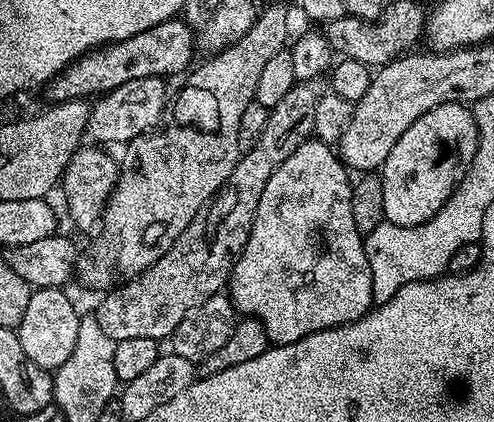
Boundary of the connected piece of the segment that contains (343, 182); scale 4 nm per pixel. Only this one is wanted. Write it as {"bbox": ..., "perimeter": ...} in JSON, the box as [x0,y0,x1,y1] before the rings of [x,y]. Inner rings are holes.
{"bbox":[226,139,373,345],"perimeter":[[[309,139],[302,143],[302,147],[298,147],[298,151],[294,151],[294,155],[290,155],[290,159],[286,159],[286,163],[282,163],[282,167],[278,167],[278,171],[274,171],[274,175],[270,175],[270,183],[266,183],[266,187],[262,190],[262,199],[258,199],[258,211],[254,215],[254,223],[246,247],[232,263],[232,276],[228,278],[226,293],[231,298],[237,314],[252,317],[258,323],[262,323],[272,345],[294,343],[311,333],[317,333],[323,329],[333,329],[339,325],[348,325],[351,321],[356,321],[359,317],[367,315],[368,310],[373,308],[370,263],[366,259],[364,237],[358,231],[358,227],[354,227],[353,182],[350,177],[348,181],[348,176],[350,176],[349,170],[340,160],[337,150],[333,146],[315,139]]]}

